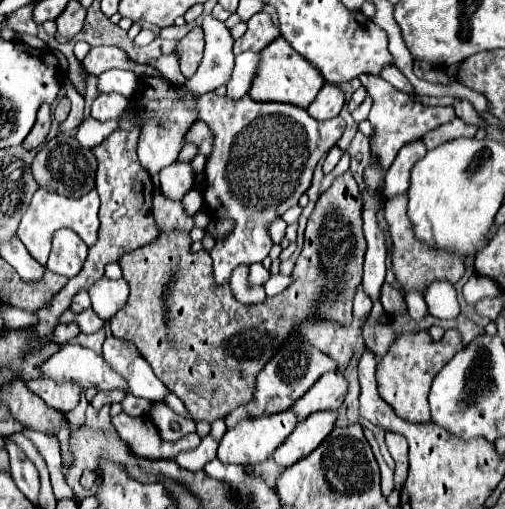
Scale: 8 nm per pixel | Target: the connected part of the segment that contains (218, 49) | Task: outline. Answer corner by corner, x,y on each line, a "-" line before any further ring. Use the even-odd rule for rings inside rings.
207,16
203,22
203,30
205,30
205,54
203,60
197,68
197,72
193,74
193,78
189,78
185,84
191,92
195,94
203,94
203,92
213,92
219,86
225,86
229,82
229,76
233,72
233,38
229,34
229,30
219,28
221,32
211,34
209,26
225,26
219,20

